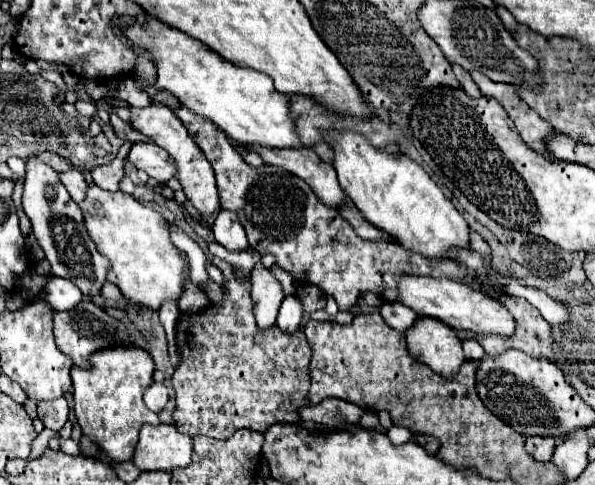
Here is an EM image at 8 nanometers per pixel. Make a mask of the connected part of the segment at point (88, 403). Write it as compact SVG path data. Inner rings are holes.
M113 346L91 354L91 368L71 368L75 416L85 436L99 444L101 452L115 462L133 458L143 424L159 424L159 416L143 404L143 392L153 384L153 360L137 346Z

